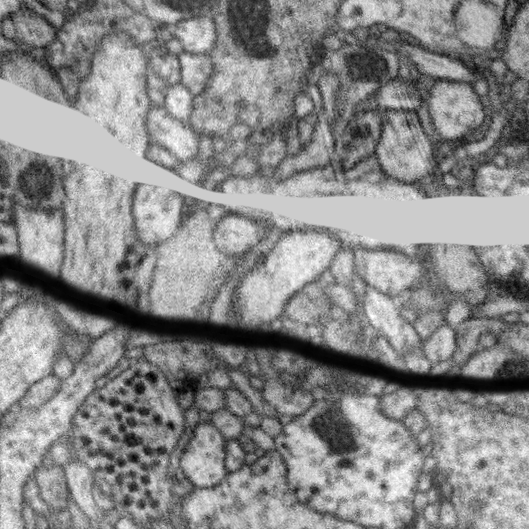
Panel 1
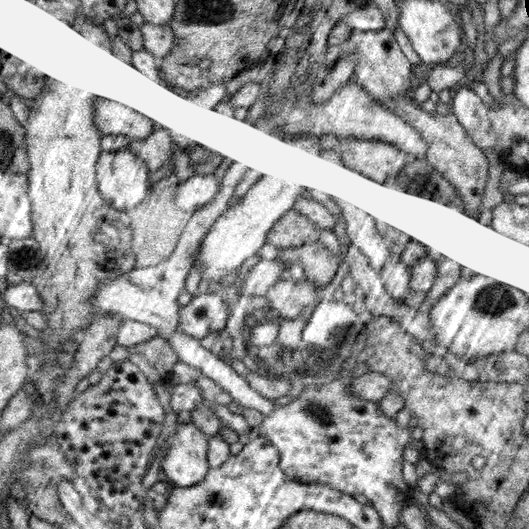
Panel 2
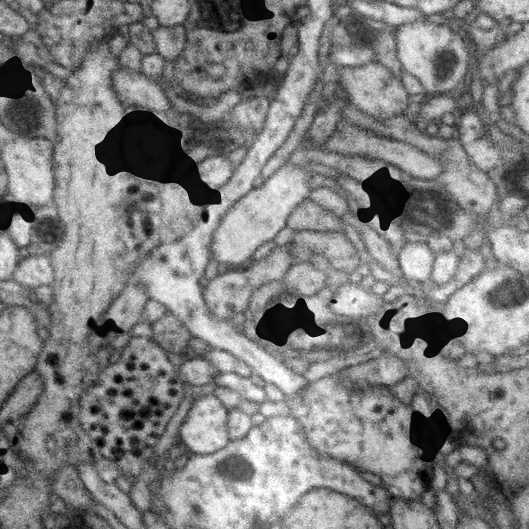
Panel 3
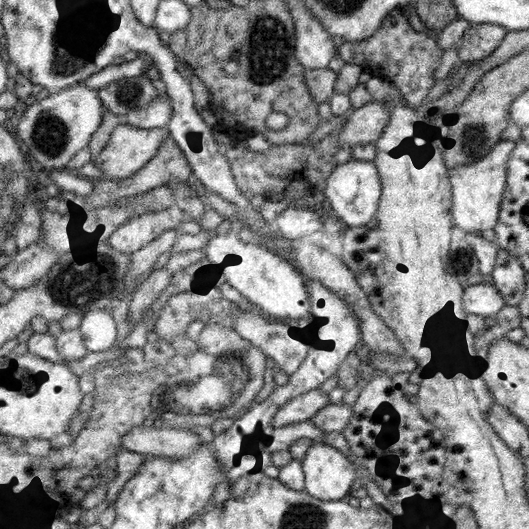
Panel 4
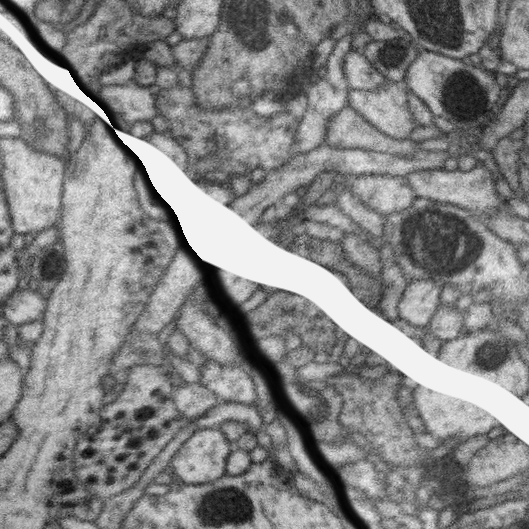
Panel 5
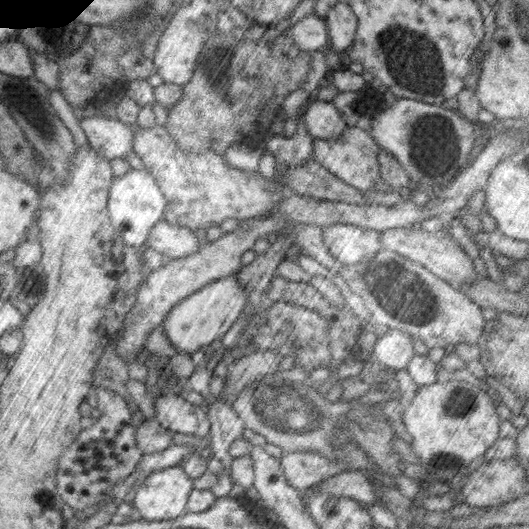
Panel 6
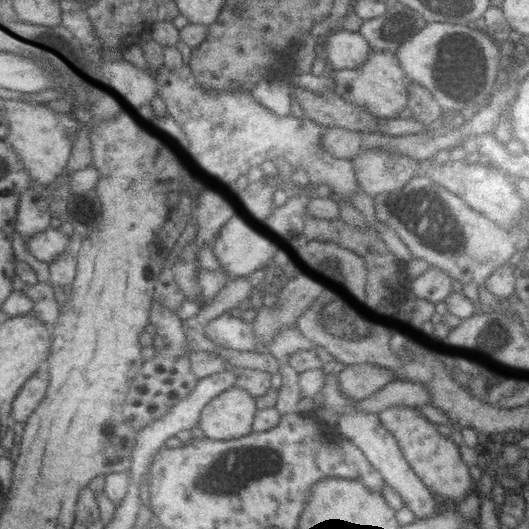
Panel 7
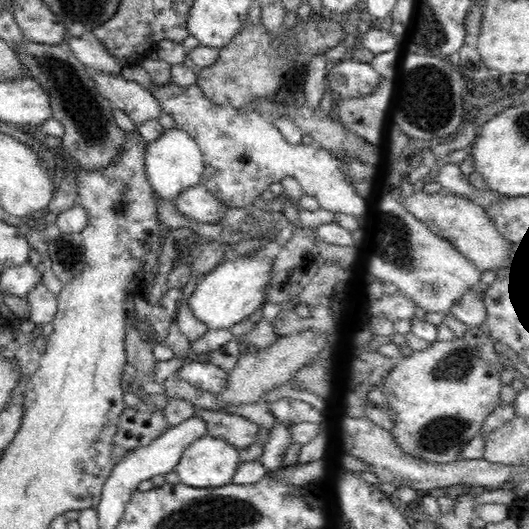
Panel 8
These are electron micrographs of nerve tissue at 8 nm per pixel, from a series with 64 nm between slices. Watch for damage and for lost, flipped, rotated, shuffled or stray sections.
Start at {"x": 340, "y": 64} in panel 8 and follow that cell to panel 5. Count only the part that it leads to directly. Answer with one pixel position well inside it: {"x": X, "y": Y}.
{"x": 359, "y": 73}

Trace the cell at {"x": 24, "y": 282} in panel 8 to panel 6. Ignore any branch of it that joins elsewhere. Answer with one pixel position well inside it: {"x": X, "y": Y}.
{"x": 1, "y": 316}

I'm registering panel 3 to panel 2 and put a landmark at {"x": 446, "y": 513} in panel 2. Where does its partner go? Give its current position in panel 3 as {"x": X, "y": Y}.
{"x": 465, "y": 493}

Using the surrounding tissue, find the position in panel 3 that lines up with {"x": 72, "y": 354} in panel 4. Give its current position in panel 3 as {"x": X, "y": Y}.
{"x": 443, "y": 281}

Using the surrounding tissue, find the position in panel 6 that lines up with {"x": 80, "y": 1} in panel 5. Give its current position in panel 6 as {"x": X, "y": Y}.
{"x": 68, "y": 32}

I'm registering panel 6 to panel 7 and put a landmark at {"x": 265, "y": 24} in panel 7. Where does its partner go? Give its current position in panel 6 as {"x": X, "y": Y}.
{"x": 240, "y": 85}

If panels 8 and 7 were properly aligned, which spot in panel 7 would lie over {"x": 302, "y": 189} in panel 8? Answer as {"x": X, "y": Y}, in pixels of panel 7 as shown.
{"x": 289, "y": 164}

